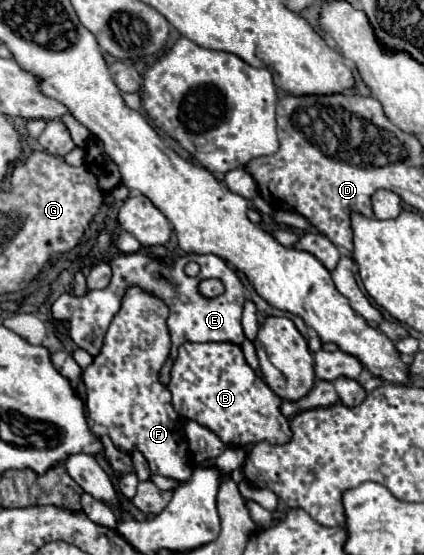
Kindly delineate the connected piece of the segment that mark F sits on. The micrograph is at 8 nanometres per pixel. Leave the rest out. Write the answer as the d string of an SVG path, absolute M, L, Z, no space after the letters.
M131 287L105 335L101 353L95 357L95 363L83 371L83 383L87 389L89 417L107 427L117 449L131 453L133 447L137 447L149 461L151 473L185 483L193 469L181 429L181 415L171 405L169 389L157 377L171 349L169 331L165 327L167 315L169 309L161 299L139 287Z

